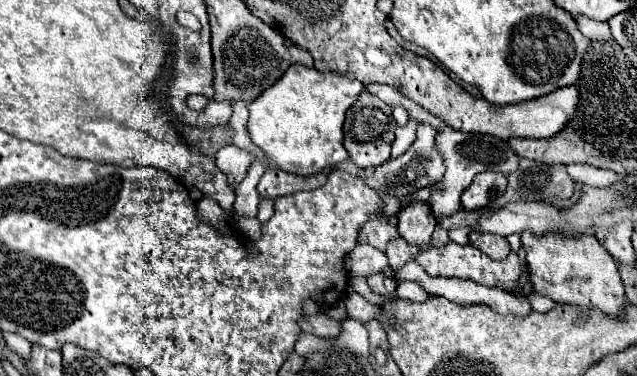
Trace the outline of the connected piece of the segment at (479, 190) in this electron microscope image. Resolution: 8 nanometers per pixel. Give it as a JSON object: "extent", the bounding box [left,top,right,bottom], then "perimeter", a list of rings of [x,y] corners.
{"extent":[462,172,506,210],"perimeter":[[[480,172],[474,176],[472,184],[462,192],[462,208],[482,210],[506,188],[506,176],[500,172]]]}

